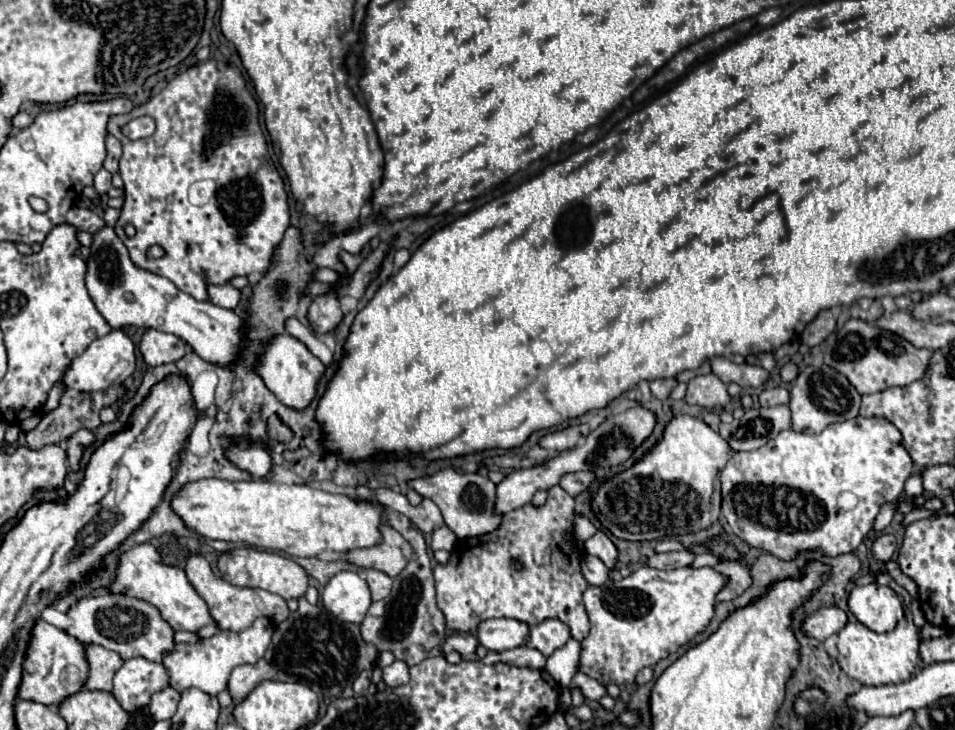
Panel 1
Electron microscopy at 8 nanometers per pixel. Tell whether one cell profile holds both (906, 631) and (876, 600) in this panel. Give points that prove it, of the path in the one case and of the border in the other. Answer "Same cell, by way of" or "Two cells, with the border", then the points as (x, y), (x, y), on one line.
Two cells, with the border (857, 620), (873, 630), (873, 632), (887, 633), (892, 632), (897, 627), (897, 624), (904, 618), (905, 613)

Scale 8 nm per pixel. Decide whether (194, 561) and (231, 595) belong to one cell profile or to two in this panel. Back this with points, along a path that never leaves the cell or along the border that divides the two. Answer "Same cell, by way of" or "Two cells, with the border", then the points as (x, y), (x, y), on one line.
Same cell, by way of (209, 582)

